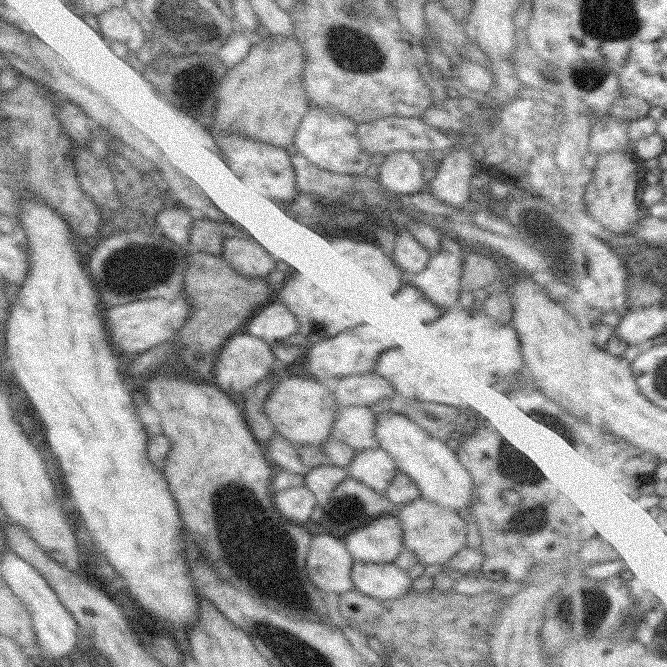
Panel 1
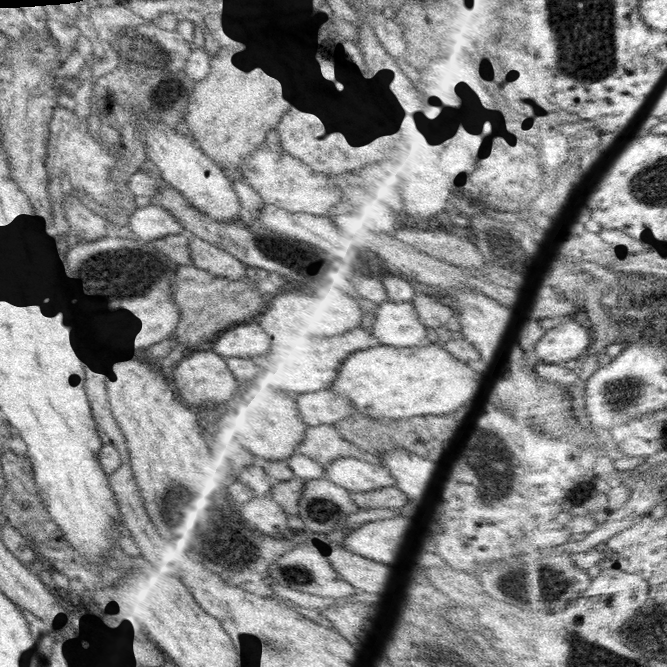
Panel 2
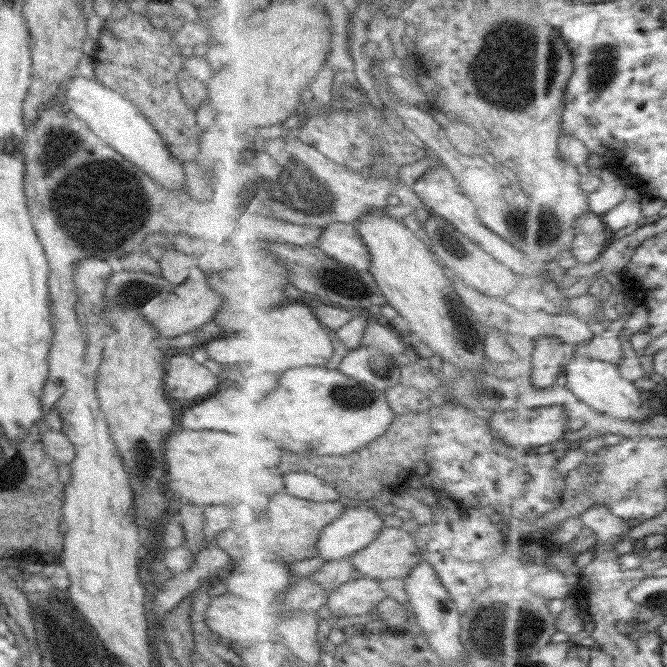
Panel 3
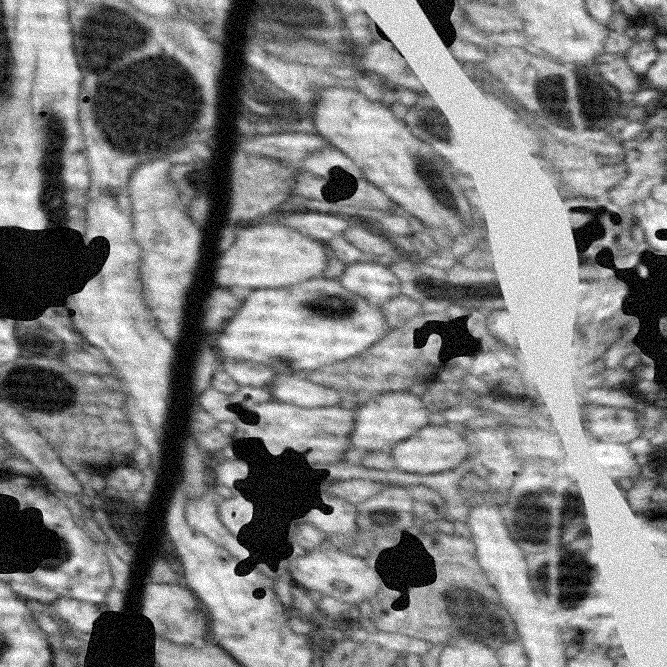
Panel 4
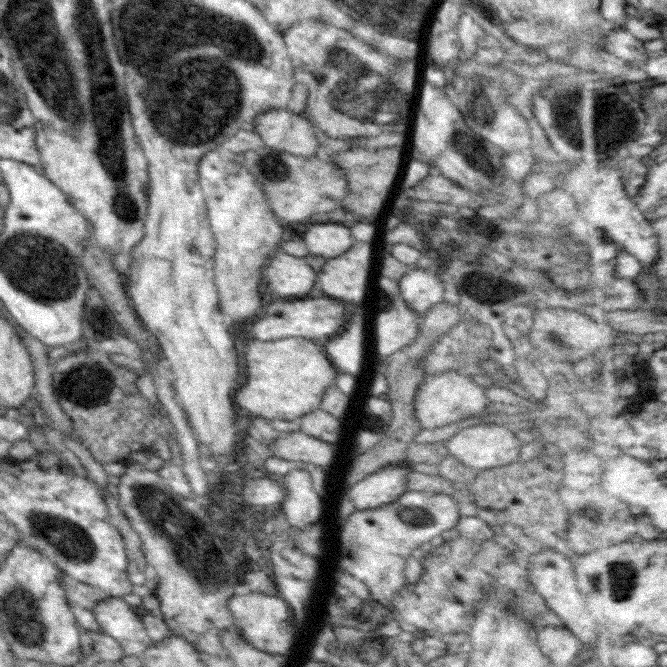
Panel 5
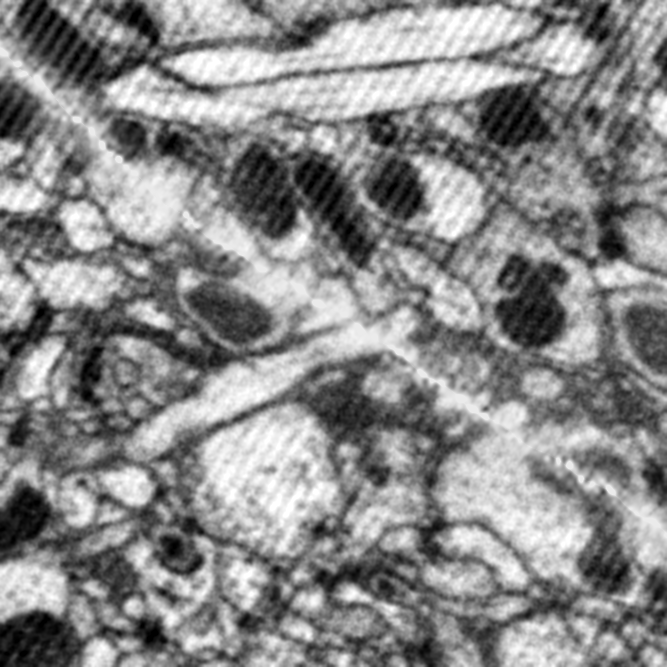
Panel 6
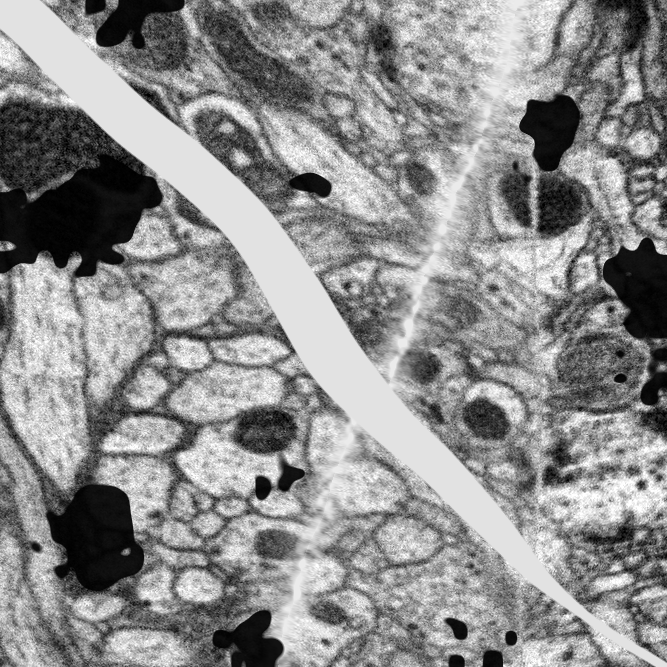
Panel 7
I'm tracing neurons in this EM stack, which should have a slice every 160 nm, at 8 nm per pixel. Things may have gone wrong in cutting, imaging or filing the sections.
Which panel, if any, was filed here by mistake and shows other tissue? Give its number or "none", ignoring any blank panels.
6

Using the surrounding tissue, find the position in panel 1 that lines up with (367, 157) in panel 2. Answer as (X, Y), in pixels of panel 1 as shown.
(403, 114)

